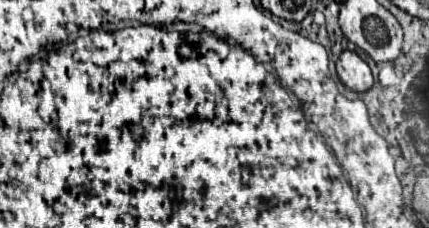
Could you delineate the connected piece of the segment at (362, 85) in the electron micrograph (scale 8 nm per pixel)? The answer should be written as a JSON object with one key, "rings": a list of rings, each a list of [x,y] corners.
{"rings":[[[345,50],[339,60],[337,60],[337,74],[339,74],[339,80],[355,90],[355,92],[365,92],[373,86],[373,76],[371,76],[371,70],[367,66],[367,62],[363,62],[355,52],[351,50]]]}

